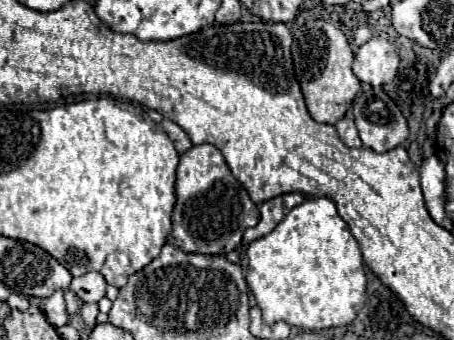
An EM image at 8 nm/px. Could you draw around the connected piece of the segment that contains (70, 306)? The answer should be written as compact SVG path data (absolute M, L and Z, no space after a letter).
M71 291L65 293L65 301L67 301L67 313L69 313L69 315L79 315L83 301L81 301L75 293L71 293Z

